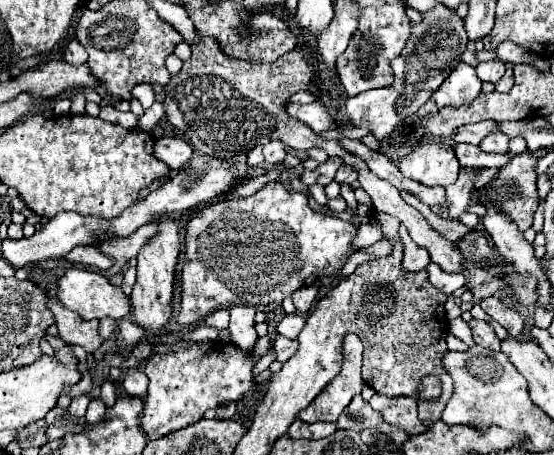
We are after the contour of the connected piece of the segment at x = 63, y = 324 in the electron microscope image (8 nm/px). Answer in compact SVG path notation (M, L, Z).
M51 296L47 298L47 308L51 310L55 324L59 328L59 336L67 344L77 344L83 346L87 352L93 352L101 346L101 336L99 336L99 320L81 320L81 316L67 306L63 306L59 300L53 300Z

